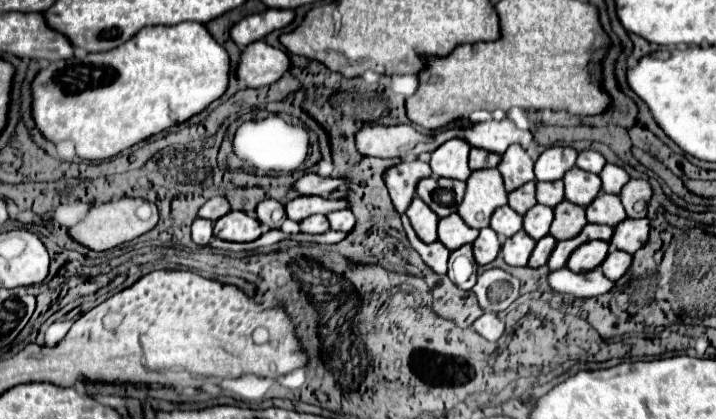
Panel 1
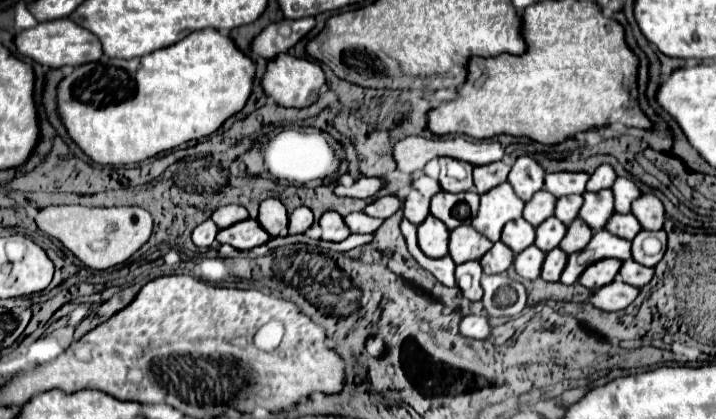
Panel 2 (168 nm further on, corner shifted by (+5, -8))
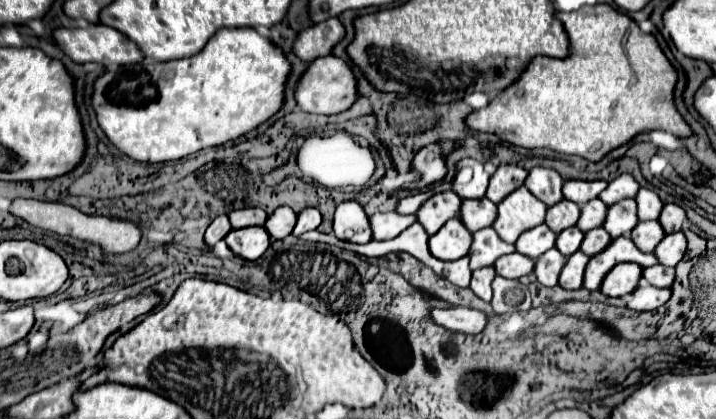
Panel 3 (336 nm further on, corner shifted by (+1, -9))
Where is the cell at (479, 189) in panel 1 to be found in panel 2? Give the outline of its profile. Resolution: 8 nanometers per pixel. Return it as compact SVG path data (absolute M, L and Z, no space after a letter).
M503 182L501 186L495 186L489 192L481 194L479 210L477 216L471 218L471 226L491 242L497 242L505 222L521 218L523 204L525 202L513 194L513 188Z

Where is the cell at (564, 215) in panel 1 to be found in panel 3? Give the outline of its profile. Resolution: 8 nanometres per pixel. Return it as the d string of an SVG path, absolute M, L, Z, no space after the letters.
M599 227L599 229L593 229L593 231L585 233L585 239L581 243L581 251L585 251L587 255L597 255L603 249L607 249L607 245L611 241L613 241L613 237L603 227Z

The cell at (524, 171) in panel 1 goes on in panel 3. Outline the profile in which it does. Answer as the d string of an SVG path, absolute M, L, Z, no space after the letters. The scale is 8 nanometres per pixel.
M533 167L529 171L529 179L525 181L525 187L549 207L563 201L563 191L561 191L563 189L563 177L553 169Z

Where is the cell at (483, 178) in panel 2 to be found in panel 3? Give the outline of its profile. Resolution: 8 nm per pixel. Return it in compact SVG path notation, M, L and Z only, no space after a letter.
M501 165L495 175L489 181L489 189L487 189L487 199L491 199L493 203L501 203L511 191L515 191L517 187L521 187L527 179L527 171L523 167L517 165Z

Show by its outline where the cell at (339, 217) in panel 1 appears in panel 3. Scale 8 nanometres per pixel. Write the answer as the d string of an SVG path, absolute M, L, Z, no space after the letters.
M397 211L391 213L375 213L371 215L371 227L373 227L373 239L395 239L401 235L407 227L417 223L417 215L401 215Z

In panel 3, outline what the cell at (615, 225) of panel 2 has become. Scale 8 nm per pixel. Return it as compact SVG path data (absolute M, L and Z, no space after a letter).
M641 221L631 231L631 239L635 241L635 245L643 253L653 253L655 247L661 243L663 237L665 237L665 231L663 231L663 227L661 227L659 221Z

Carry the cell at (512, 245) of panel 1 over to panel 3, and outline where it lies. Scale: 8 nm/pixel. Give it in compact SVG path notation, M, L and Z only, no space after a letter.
M557 249L547 251L545 255L541 255L541 259L535 261L535 277L545 285L545 287L555 287L559 281L559 273L563 269L563 265L567 263L567 257L561 255Z

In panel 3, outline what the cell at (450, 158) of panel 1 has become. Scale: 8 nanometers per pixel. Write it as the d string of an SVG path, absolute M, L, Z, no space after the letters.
M463 159L457 163L457 175L451 181L451 187L461 199L483 199L487 185L489 173L483 169L481 161Z

